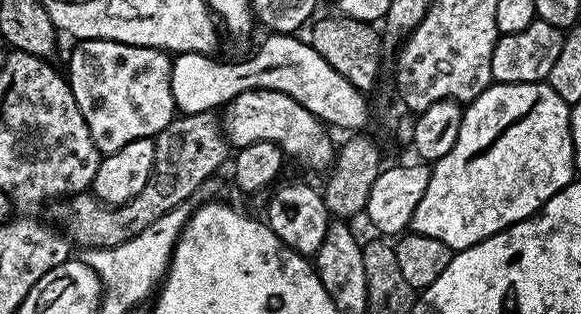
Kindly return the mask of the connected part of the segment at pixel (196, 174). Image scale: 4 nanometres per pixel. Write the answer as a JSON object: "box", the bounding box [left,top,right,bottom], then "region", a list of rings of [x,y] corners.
{"box":[62,111,229,250],"region":[[[214,111],[210,112],[189,112],[186,114],[176,115],[175,119],[169,122],[169,126],[165,126],[165,130],[161,130],[158,136],[154,137],[155,141],[155,157],[153,158],[153,170],[149,174],[149,182],[145,182],[145,187],[140,190],[139,193],[133,194],[133,198],[129,198],[129,202],[125,202],[124,204],[106,204],[103,200],[97,199],[90,191],[85,192],[76,192],[74,195],[70,197],[66,201],[67,204],[63,208],[63,224],[62,227],[65,229],[65,235],[70,241],[72,245],[78,246],[80,244],[80,249],[86,250],[89,248],[112,248],[113,246],[119,246],[121,242],[127,242],[129,238],[135,238],[137,234],[141,232],[141,230],[145,230],[149,226],[153,224],[153,222],[157,222],[157,218],[161,218],[161,214],[169,214],[169,210],[173,210],[177,206],[181,206],[182,204],[188,203],[192,198],[191,195],[194,192],[198,193],[200,189],[202,189],[204,182],[206,180],[212,179],[216,174],[215,171],[218,170],[219,167],[222,166],[223,163],[228,163],[229,160],[229,152],[227,156],[227,151],[229,151],[229,145],[227,142],[226,136],[223,134],[223,130],[221,127],[221,120],[218,115]]]}

